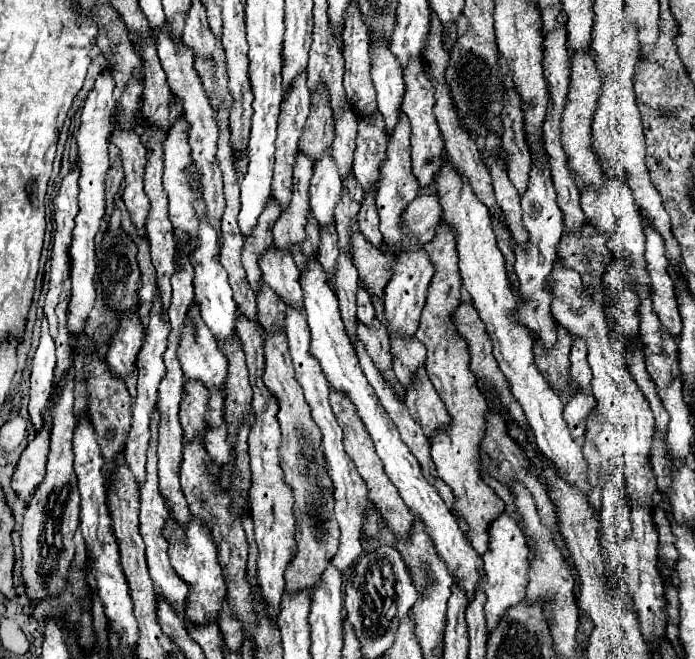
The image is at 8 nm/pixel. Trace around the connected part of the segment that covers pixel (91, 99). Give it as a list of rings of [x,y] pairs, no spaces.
[[[103,72],[97,80],[93,90],[89,92],[85,106],[81,110],[81,128],[77,134],[77,144],[79,144],[79,168],[81,168],[81,176],[79,176],[79,214],[75,218],[75,230],[73,230],[73,244],[71,244],[71,282],[73,282],[73,290],[71,290],[71,302],[69,302],[69,332],[71,336],[77,336],[83,332],[85,320],[89,316],[89,310],[93,308],[95,302],[95,284],[93,284],[93,276],[95,276],[95,246],[93,246],[93,238],[99,230],[101,218],[105,214],[105,174],[109,170],[109,144],[107,144],[107,136],[111,132],[111,114],[113,114],[113,88],[115,88],[115,80],[111,78],[111,72]]]

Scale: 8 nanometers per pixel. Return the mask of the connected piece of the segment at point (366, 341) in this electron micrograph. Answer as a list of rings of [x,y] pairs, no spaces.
[[[375,318],[373,326],[365,326],[363,322],[357,322],[357,336],[361,338],[367,354],[371,356],[371,360],[375,362],[375,366],[381,370],[381,374],[385,376],[387,382],[393,384],[393,388],[397,390],[397,394],[401,398],[405,398],[405,388],[397,382],[395,372],[391,368],[393,356],[389,352],[389,336],[387,336],[387,328]]]

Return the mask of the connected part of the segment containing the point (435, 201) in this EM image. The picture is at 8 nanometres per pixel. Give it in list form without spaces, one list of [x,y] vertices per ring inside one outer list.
[[[419,194],[405,208],[405,230],[417,234],[421,242],[429,242],[441,224],[441,204],[437,194]]]

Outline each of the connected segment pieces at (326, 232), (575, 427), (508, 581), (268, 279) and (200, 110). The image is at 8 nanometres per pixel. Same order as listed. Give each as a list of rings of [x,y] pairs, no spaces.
[[[335,222],[333,226],[321,226],[321,242],[319,242],[319,262],[327,270],[327,276],[331,278],[335,272],[335,262],[339,256],[339,244],[337,244],[337,232],[335,232]]]
[[[577,392],[573,394],[563,410],[563,418],[569,426],[569,432],[573,434],[575,440],[581,440],[585,434],[585,416],[589,414],[589,410],[593,410],[595,406],[595,398],[589,392]]]
[[[507,514],[499,516],[489,528],[489,538],[491,538],[491,546],[489,546],[489,552],[483,556],[485,572],[487,572],[485,606],[483,606],[487,634],[491,634],[491,630],[497,628],[497,622],[503,618],[505,610],[519,604],[525,598],[527,566],[529,566],[529,560],[527,560],[529,548],[525,544],[525,536],[521,534],[521,528],[513,518],[509,518]]]
[[[271,246],[271,250],[265,250],[261,254],[261,272],[263,272],[263,282],[275,290],[279,298],[287,304],[303,304],[303,294],[299,286],[299,268],[293,262],[293,254],[277,250]]]
[[[165,22],[165,30],[161,30],[161,38],[157,38],[157,54],[161,60],[161,66],[167,74],[167,82],[169,88],[173,90],[173,94],[177,94],[181,98],[183,110],[185,110],[185,118],[189,122],[189,146],[191,146],[191,158],[199,170],[199,180],[203,186],[203,200],[207,204],[207,216],[209,222],[213,224],[213,228],[219,232],[219,224],[221,224],[221,214],[225,208],[225,198],[223,198],[223,182],[221,182],[221,170],[217,166],[217,124],[215,124],[215,112],[209,106],[209,96],[205,94],[205,88],[201,86],[201,78],[197,78],[197,70],[193,70],[193,50],[187,50],[187,46],[183,42],[173,42],[173,38],[169,38],[169,22]]]

